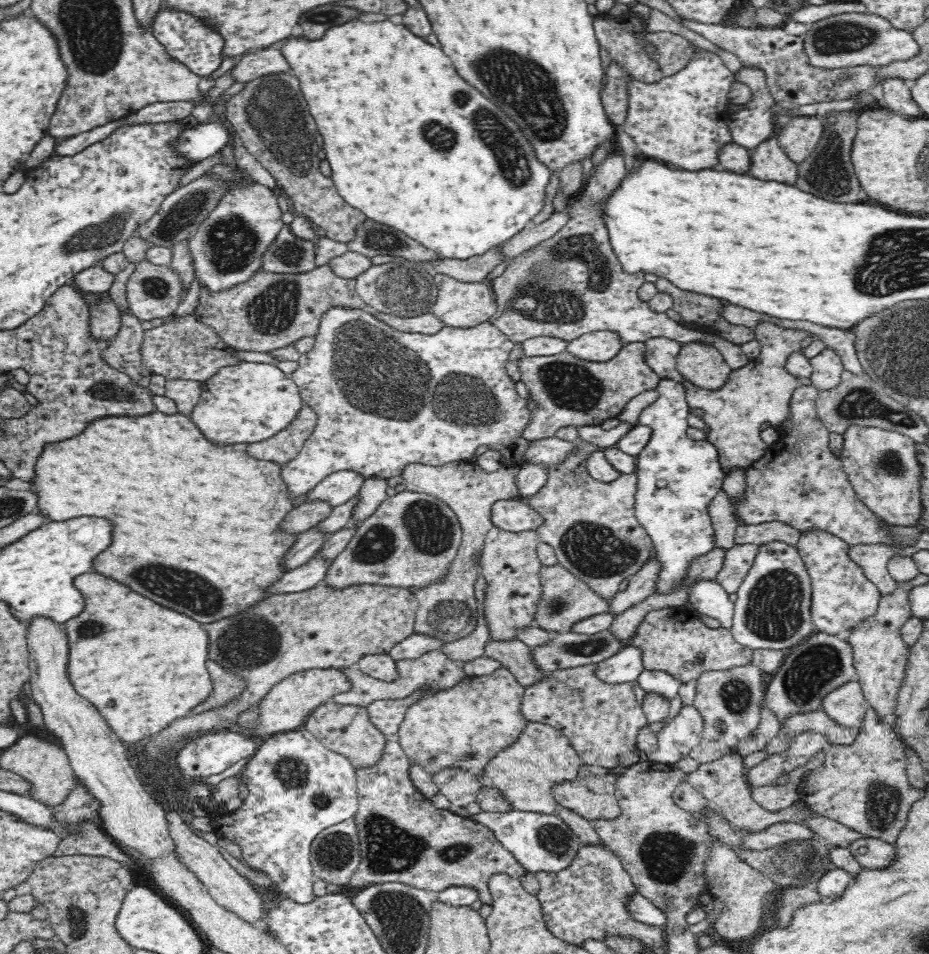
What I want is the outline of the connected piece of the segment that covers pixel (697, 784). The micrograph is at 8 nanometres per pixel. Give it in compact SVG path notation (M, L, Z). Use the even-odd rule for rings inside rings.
M735 752L721 757L719 760L714 760L712 763L700 763L698 768L689 774L686 781L702 794L705 799L708 799L708 802L710 802L714 809L717 810L731 824L731 826L740 827L746 831L754 832L782 821L794 821L795 823L802 824L803 818L806 815L809 815L807 812L810 811L810 807L799 808L799 806L791 805L788 806L788 808L784 808L784 810L780 810L780 812L768 812L751 799L751 788L747 783L746 769L744 768L743 760L744 759L740 757L740 754Z

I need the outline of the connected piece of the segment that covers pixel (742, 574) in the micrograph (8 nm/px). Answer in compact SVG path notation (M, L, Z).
M754 544L735 545L726 551L724 563L717 572L715 581L728 593L736 593L744 578L748 576L760 546Z

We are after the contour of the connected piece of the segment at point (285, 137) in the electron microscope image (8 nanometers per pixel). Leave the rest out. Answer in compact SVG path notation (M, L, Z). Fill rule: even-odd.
M290 72L260 76L243 83L239 91L231 96L230 100L227 100L225 104L226 120L232 124L232 128L238 133L250 154L273 176L277 186L289 198L295 210L302 212L309 221L320 226L326 237L347 243L353 239L354 231L362 221L365 221L366 216L360 210L352 208L350 204L344 204L344 200L336 192L336 186L332 184L330 178L324 178L324 176L316 178L318 164L320 164L318 158L316 158L316 152L320 150L318 144L316 144L316 136L318 136L316 122L314 122L314 118L310 116L310 112L306 108L304 96L298 96L298 94L302 94L300 86L298 86L298 78Z

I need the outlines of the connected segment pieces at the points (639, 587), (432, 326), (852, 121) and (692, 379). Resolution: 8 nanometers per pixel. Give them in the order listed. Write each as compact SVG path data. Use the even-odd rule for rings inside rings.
M651 558L629 581L629 587L625 591L618 592L613 600L610 599L610 611L617 616L623 610L646 598L656 591L656 582L660 576L660 562L657 558Z
M375 309L372 310L372 314L384 323L402 332L417 332L430 335L440 332L440 330L445 327L444 322L432 312L408 318L399 317L392 313L384 314Z
M851 110L828 111L823 118L823 132L818 146L810 156L797 163L797 181L795 186L808 194L830 202L858 202L860 200L860 184L852 170L851 147L856 138L858 112Z
M703 342L681 343L676 368L687 384L717 389L726 382L732 368L713 345Z

